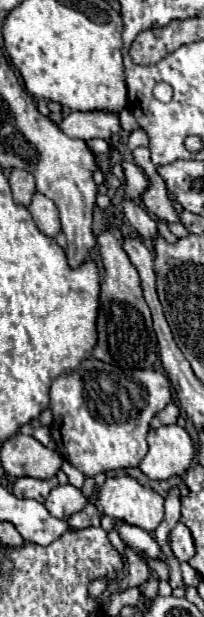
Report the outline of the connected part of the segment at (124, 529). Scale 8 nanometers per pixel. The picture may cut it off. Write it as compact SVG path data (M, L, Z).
M114 520L114 524L116 524L116 530L118 530L120 538L124 540L124 544L134 548L142 556L148 556L148 558L158 558L160 556L162 558L160 546L156 544L156 540L148 532L140 530L136 526L130 526L130 524L120 524L118 520Z

